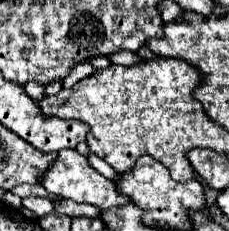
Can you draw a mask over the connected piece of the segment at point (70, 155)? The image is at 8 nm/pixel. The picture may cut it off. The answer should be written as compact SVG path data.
M75 149L59 151L55 165L51 165L51 171L47 171L47 175L43 179L43 187L49 193L59 195L63 199L71 199L77 203L89 203L89 205L95 205L99 209L113 209L113 207L123 207L123 205L131 203L131 199L127 195L119 193L119 189L115 187L113 181L103 177L99 171L95 171L89 165L89 161L81 153L77 153Z

